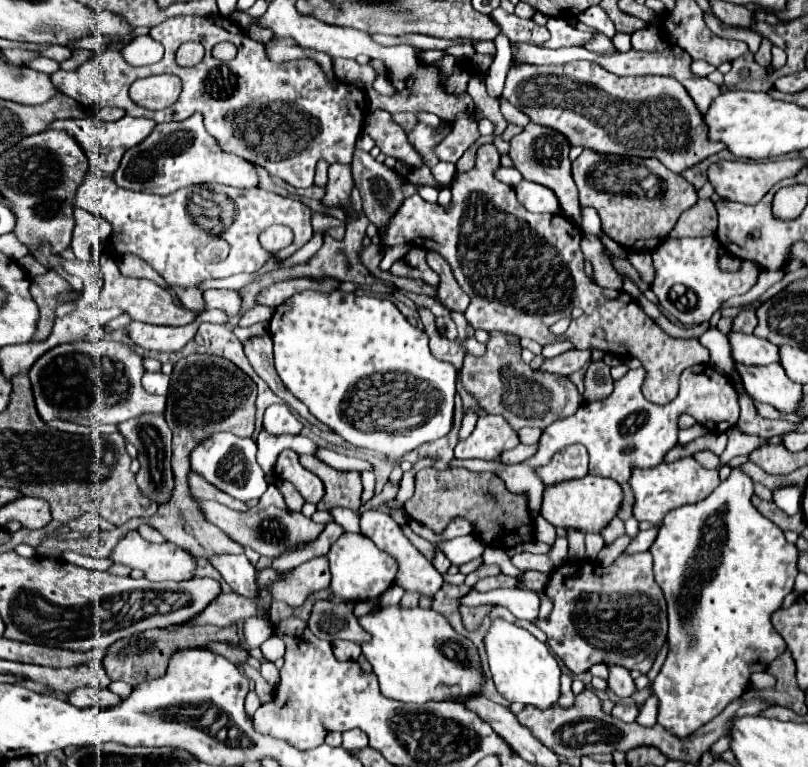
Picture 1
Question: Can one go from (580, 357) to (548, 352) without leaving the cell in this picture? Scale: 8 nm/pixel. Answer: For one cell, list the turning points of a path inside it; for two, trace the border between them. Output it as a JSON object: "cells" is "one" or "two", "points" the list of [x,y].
{"cells":"two","points":[[545,359],[555,358],[556,356],[559,356],[560,354],[567,352],[568,350],[574,349],[575,347]]}

